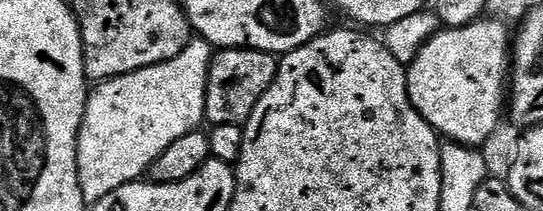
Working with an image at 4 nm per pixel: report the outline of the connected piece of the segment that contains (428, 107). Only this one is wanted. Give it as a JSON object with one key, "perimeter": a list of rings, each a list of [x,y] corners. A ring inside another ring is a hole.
{"perimeter":[[[481,17],[476,22],[466,25],[465,27],[450,27],[437,31],[434,37],[430,37],[430,41],[426,41],[426,45],[422,45],[420,51],[415,52],[411,56],[412,64],[407,64],[406,70],[408,72],[408,96],[414,105],[414,109],[420,114],[429,125],[435,129],[437,135],[447,137],[453,143],[463,143],[465,147],[479,148],[480,143],[484,143],[492,135],[492,130],[496,127],[496,122],[500,119],[500,111],[502,115],[502,99],[500,103],[500,82],[505,82],[506,79],[506,47],[504,51],[504,31],[505,29],[499,22],[489,22],[487,18]]]}

